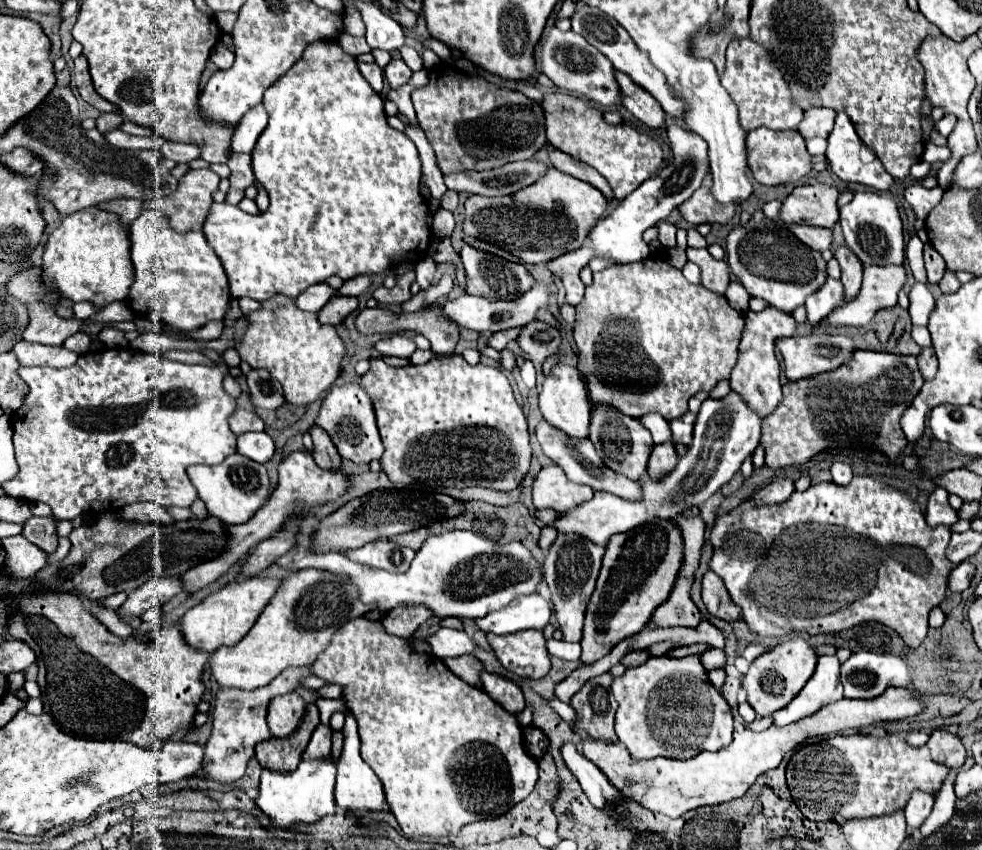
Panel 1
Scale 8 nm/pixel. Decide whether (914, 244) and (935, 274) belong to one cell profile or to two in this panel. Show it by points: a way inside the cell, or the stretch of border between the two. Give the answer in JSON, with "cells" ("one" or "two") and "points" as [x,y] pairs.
{"cells":"two","points":[[925,244],[923,246],[923,260],[925,263],[927,280],[929,282]]}

